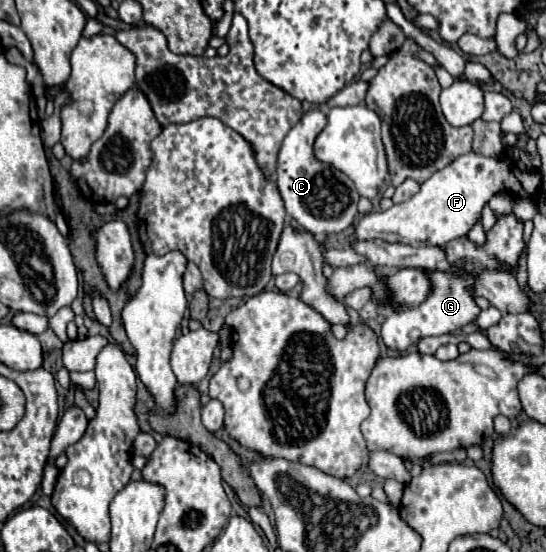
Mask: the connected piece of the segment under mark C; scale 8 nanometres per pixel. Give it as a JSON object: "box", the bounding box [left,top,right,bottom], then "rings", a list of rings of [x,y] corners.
{"box":[275,108,359,238],"rings":[[[319,108],[305,112],[305,116],[285,136],[275,170],[275,184],[283,198],[287,214],[317,238],[325,238],[349,228],[357,216],[359,202],[359,192],[353,186],[353,180],[337,168],[319,162],[313,154],[315,138],[325,128],[325,122],[327,118]]]}

